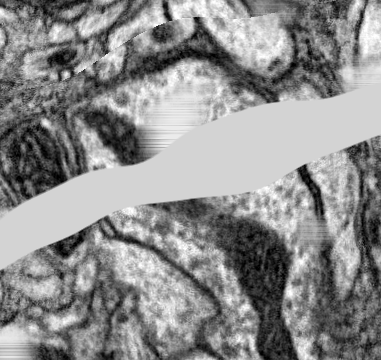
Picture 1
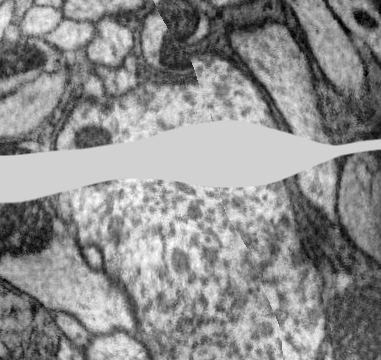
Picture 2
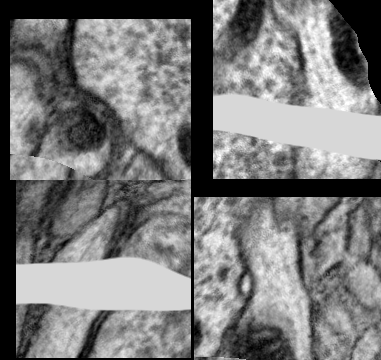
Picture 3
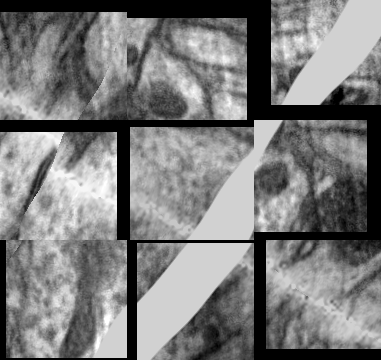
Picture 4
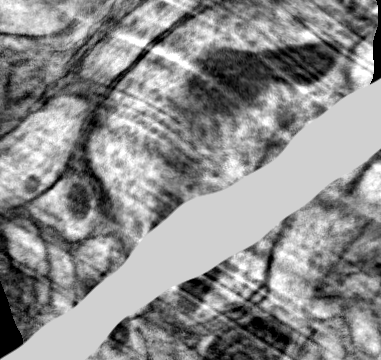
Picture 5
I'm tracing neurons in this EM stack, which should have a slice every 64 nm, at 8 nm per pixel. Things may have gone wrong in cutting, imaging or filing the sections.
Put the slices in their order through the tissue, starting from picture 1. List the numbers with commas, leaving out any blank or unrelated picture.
1, 5, 4, 3, 2

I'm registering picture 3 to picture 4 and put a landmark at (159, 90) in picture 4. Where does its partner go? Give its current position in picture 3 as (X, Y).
(75, 133)

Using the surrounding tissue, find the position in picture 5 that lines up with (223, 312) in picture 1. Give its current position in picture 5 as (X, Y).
(283, 123)

